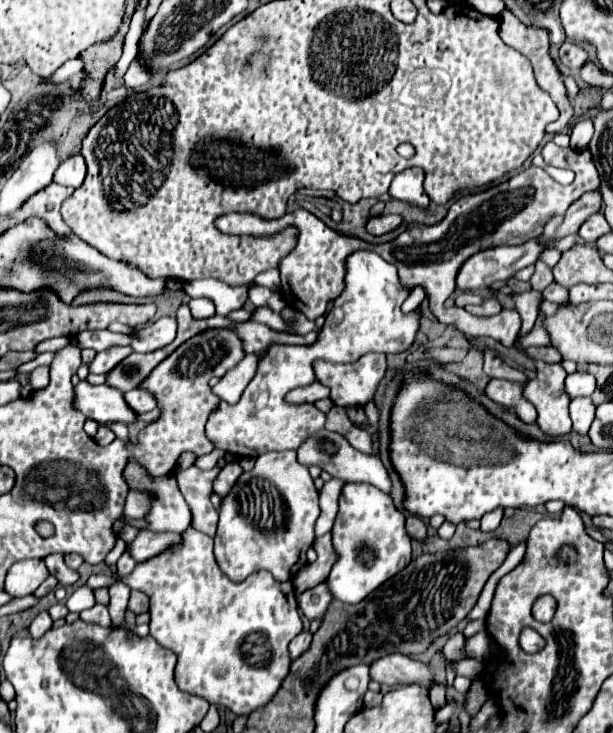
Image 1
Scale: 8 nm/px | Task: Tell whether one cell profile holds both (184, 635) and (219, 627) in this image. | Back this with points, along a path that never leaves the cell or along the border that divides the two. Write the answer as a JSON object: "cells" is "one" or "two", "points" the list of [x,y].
{"cells":"one","points":[[199,624]]}

